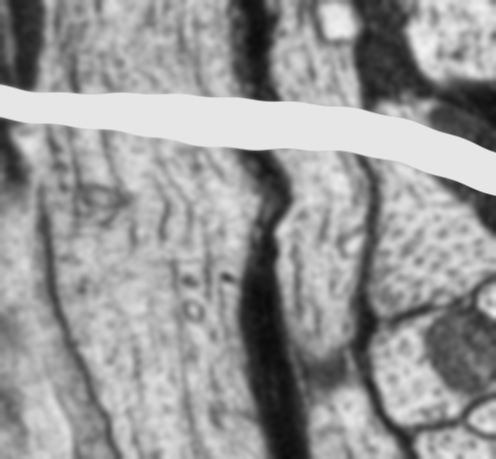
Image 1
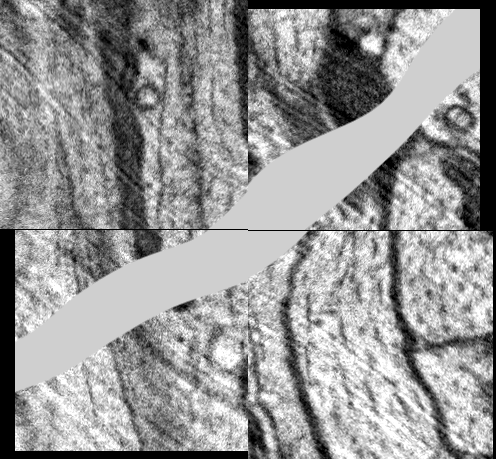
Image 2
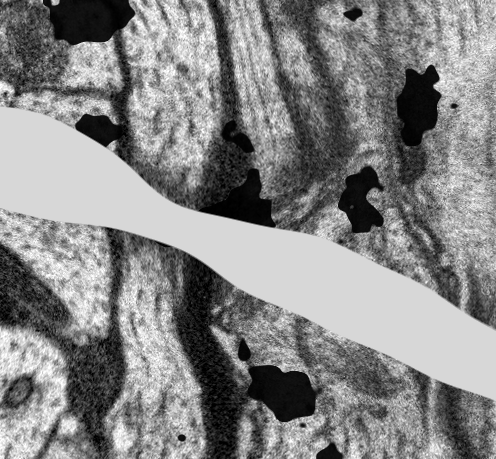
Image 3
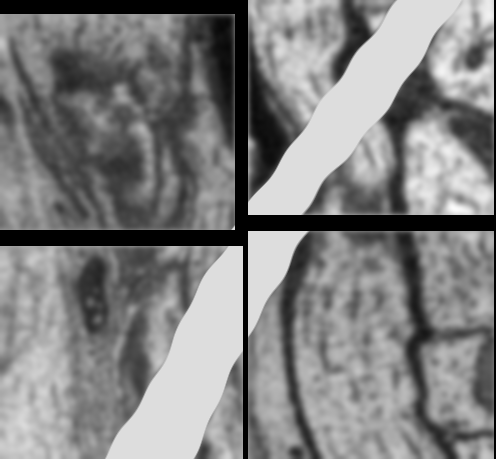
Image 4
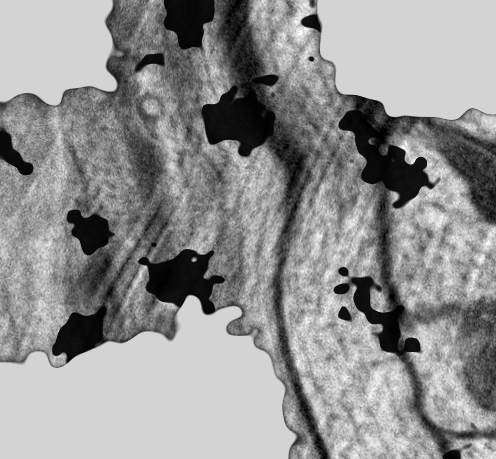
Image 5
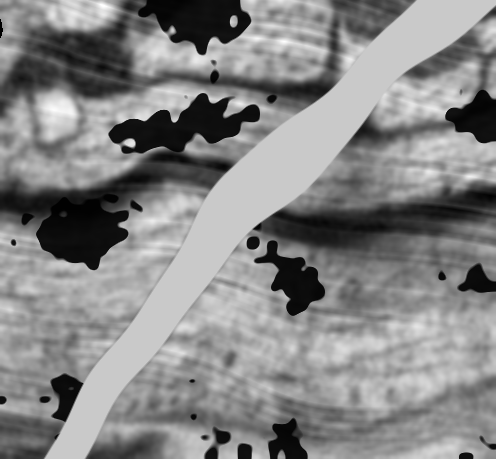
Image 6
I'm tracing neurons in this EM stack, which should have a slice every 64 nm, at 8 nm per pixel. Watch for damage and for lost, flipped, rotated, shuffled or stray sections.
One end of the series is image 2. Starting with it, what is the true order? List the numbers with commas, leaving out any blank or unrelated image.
2, 5, 4, 3, 6, 1

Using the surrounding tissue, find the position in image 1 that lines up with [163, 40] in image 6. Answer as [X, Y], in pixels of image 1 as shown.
[421, 180]

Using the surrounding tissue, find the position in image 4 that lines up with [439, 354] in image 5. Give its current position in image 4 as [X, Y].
[457, 368]

